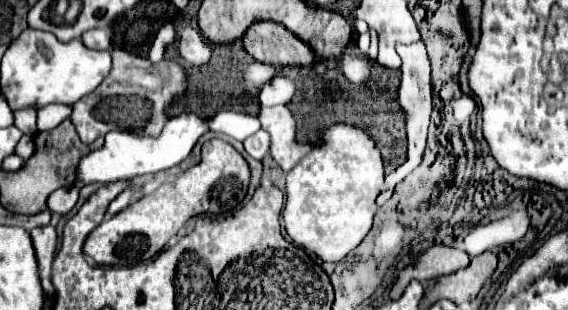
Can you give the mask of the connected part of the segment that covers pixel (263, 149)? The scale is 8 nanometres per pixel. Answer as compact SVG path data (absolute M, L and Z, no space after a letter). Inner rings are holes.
M262 129L244 141L244 149L248 151L248 155L252 155L258 161L268 153L268 145L270 145L270 137Z

